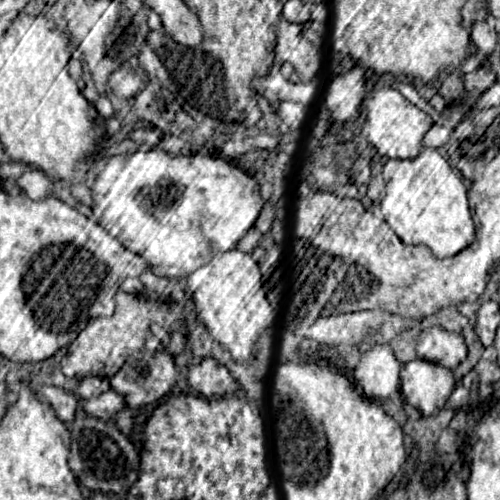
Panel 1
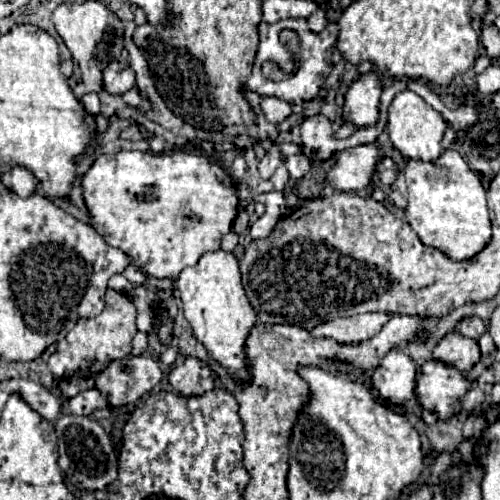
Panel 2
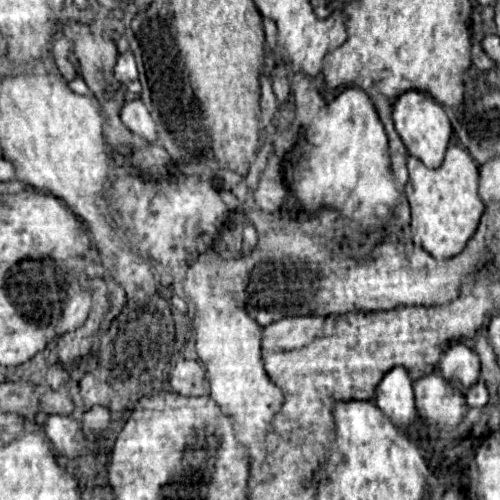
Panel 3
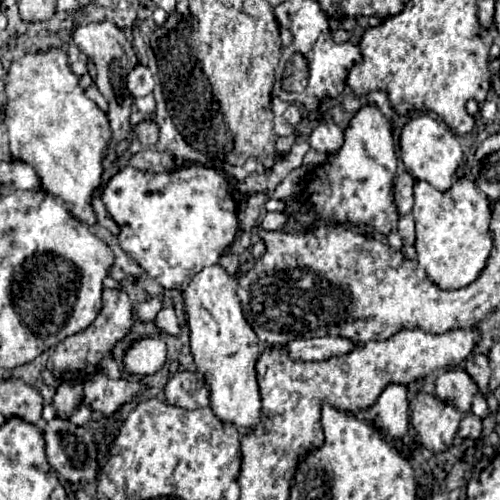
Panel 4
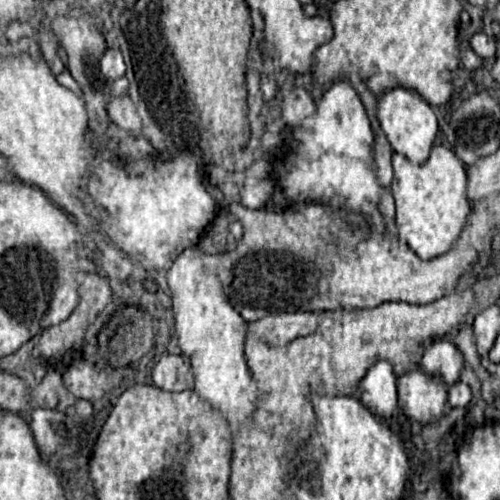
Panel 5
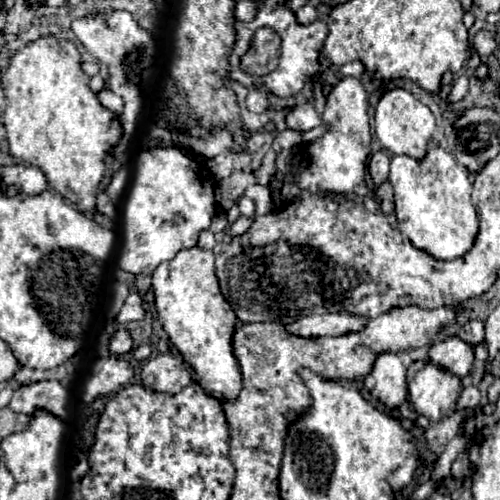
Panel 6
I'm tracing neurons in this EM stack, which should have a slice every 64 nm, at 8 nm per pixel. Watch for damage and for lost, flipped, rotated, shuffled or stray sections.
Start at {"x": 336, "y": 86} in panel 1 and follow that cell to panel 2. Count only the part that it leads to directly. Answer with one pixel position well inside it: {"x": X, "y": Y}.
{"x": 361, "y": 108}

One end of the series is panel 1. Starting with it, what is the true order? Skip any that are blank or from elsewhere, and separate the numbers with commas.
1, 2, 6, 4, 5, 3

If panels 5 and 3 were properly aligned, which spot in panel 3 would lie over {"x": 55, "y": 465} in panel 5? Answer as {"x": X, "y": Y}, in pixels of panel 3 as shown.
{"x": 73, "y": 472}

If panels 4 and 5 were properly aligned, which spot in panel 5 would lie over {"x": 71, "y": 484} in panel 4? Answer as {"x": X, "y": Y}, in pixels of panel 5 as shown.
{"x": 62, "y": 471}

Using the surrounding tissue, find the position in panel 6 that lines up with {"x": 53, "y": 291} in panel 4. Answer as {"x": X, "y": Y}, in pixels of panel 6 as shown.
{"x": 78, "y": 291}

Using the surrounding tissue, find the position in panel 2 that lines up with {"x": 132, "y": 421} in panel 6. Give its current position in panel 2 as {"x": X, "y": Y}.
{"x": 156, "y": 425}

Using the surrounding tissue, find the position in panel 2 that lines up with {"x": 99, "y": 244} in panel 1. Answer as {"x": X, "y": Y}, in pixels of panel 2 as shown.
{"x": 87, "y": 243}

